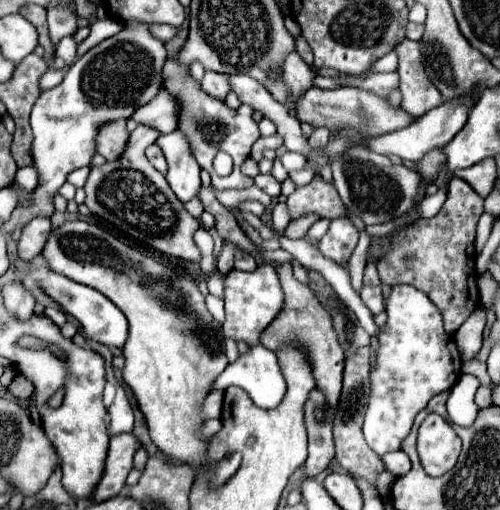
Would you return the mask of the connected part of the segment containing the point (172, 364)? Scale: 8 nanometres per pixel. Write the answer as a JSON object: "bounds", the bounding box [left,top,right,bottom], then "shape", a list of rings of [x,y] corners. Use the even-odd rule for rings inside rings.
{"bounds":[41,219,227,471],"shape":[[[81,219],[53,229],[41,255],[51,271],[97,289],[123,311],[129,321],[129,337],[123,345],[123,381],[137,399],[153,443],[165,455],[199,471],[205,465],[207,451],[207,439],[197,433],[203,425],[201,403],[211,383],[227,367],[227,357],[223,331],[207,311],[195,279],[169,271],[101,227]]]}

